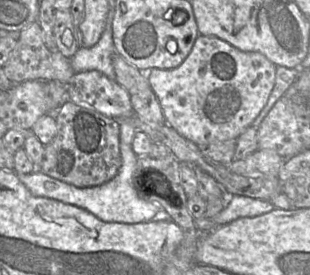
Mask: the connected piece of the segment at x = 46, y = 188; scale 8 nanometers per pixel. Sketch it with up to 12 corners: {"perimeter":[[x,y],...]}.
{"perimeter":[[120,143],[110,181],[76,187],[40,170],[17,174],[36,197],[85,209],[104,222],[151,221],[161,205],[134,186],[138,156]]}

